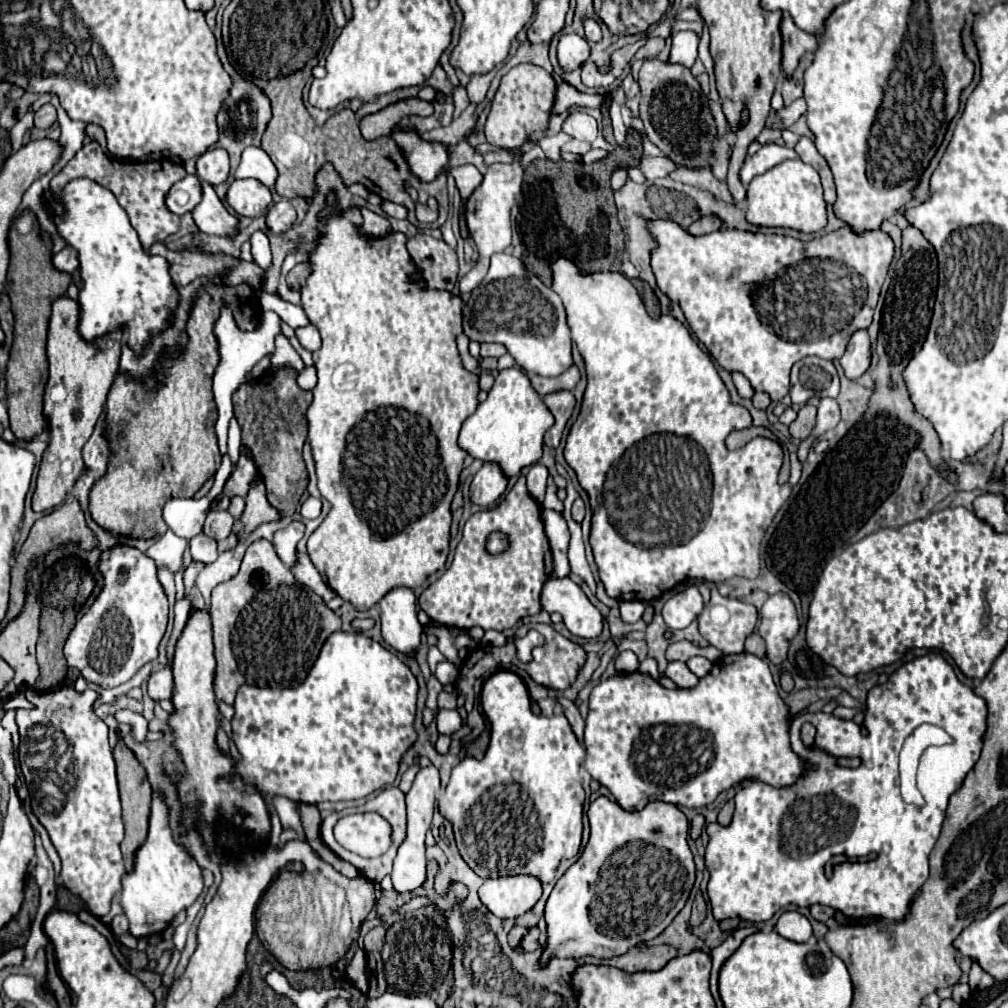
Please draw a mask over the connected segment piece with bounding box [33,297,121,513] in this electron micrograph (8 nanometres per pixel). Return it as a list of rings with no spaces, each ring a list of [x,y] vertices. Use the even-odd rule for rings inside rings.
[[[59,297],[59,301],[53,303],[53,313],[51,313],[51,321],[48,325],[47,333],[47,361],[49,361],[49,381],[47,381],[47,397],[45,397],[45,417],[47,417],[47,423],[49,423],[49,447],[45,449],[43,453],[43,461],[41,461],[41,469],[39,469],[39,475],[37,475],[37,487],[35,487],[35,493],[33,493],[33,511],[37,513],[45,513],[49,509],[53,509],[53,505],[59,505],[63,501],[63,497],[73,489],[77,477],[81,475],[81,471],[85,469],[83,467],[83,459],[81,459],[81,449],[83,445],[87,443],[87,439],[91,437],[93,433],[93,427],[99,419],[99,415],[103,413],[103,407],[105,407],[105,399],[107,399],[107,393],[113,385],[113,379],[117,375],[117,369],[119,369],[119,355],[121,355],[121,349],[119,347],[111,347],[111,349],[101,349],[101,345],[105,343],[103,341],[93,341],[93,345],[87,345],[81,337],[79,337],[79,331],[77,331],[77,325],[79,325],[79,305],[69,299],[69,297]],[[57,383],[63,383],[65,389],[67,389],[67,399],[61,401],[61,403],[53,403],[49,399],[49,391],[57,385]],[[75,389],[81,389],[83,397],[81,397],[81,403],[75,401]],[[61,473],[63,477],[63,483],[61,485],[55,485],[55,475]]]

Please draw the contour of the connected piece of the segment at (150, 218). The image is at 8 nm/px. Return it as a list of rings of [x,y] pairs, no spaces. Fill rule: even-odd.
[[[97,141],[85,143],[75,157],[51,179],[51,191],[59,193],[61,187],[65,183],[69,183],[69,179],[77,179],[77,177],[91,177],[95,179],[99,185],[107,187],[119,201],[119,205],[127,211],[133,229],[137,229],[139,241],[145,249],[149,249],[153,243],[157,241],[165,241],[171,233],[175,233],[179,229],[179,217],[175,213],[171,213],[165,205],[165,195],[169,193],[169,189],[173,187],[173,183],[181,181],[185,177],[185,169],[183,165],[175,165],[169,159],[163,161],[121,161],[115,157],[109,157],[103,153],[103,149],[99,147]]]

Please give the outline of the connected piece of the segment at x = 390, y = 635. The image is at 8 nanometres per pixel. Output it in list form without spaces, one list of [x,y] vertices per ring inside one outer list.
[[[407,587],[393,589],[381,603],[381,631],[385,643],[405,657],[415,657],[421,645],[423,625],[417,621],[415,595]]]

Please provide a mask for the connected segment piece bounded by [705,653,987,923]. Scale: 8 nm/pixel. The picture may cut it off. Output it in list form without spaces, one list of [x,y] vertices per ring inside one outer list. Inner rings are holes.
[[[929,653],[929,655],[923,655],[911,663],[905,663],[899,671],[895,671],[889,681],[885,685],[877,685],[869,691],[869,697],[875,697],[875,709],[869,709],[869,733],[863,735],[861,733],[861,727],[853,721],[847,721],[847,719],[839,719],[835,715],[829,715],[829,713],[805,713],[797,719],[793,719],[791,723],[791,729],[789,729],[789,739],[791,739],[791,749],[797,753],[797,757],[801,759],[803,763],[803,773],[801,777],[797,779],[795,785],[789,785],[789,787],[771,787],[763,781],[755,781],[751,783],[749,787],[737,791],[735,795],[735,815],[733,815],[733,821],[729,827],[721,827],[719,823],[709,823],[707,825],[707,835],[709,835],[709,845],[707,845],[707,853],[705,853],[705,865],[711,873],[711,879],[709,879],[709,887],[707,887],[707,893],[709,893],[709,901],[711,901],[711,907],[713,907],[713,917],[717,921],[723,921],[723,919],[733,919],[733,917],[739,917],[739,919],[745,919],[745,921],[751,921],[751,923],[761,923],[761,921],[767,921],[771,919],[781,907],[785,905],[797,905],[797,907],[811,907],[815,903],[821,903],[821,905],[829,905],[833,909],[839,909],[843,915],[847,917],[883,917],[883,919],[893,919],[893,921],[901,921],[907,911],[909,911],[909,905],[913,901],[913,895],[921,889],[921,885],[925,883],[925,879],[929,877],[929,853],[939,837],[939,831],[941,831],[941,825],[943,825],[943,819],[945,819],[945,809],[947,809],[947,801],[949,801],[949,791],[943,787],[943,793],[939,795],[929,795],[929,769],[927,769],[927,781],[925,781],[925,789],[923,789],[923,799],[925,799],[925,805],[923,807],[917,807],[917,805],[907,805],[903,799],[901,799],[901,793],[899,793],[899,751],[903,747],[903,741],[923,723],[931,723],[931,725],[939,725],[941,729],[945,729],[949,733],[949,737],[953,739],[951,745],[941,745],[941,747],[933,747],[933,753],[937,753],[939,757],[939,771],[943,771],[945,775],[953,777],[955,785],[961,785],[963,783],[963,777],[967,775],[969,769],[973,769],[975,761],[979,759],[979,753],[981,753],[981,747],[983,747],[983,733],[985,733],[985,727],[987,727],[987,705],[981,697],[977,697],[973,693],[973,689],[969,689],[967,685],[963,685],[953,667],[939,655],[939,653]],[[805,721],[811,721],[815,727],[817,727],[817,735],[815,735],[815,749],[805,749],[805,745],[801,743],[801,737],[799,737],[799,729]],[[831,757],[857,757],[861,763],[859,767],[855,769],[849,769],[849,767],[839,767],[835,763],[835,759]],[[875,852],[877,859],[873,861],[865,861],[865,863],[851,863],[851,859],[842,864],[839,864],[839,869],[835,871],[835,875],[831,878],[825,877],[825,863],[830,861],[833,855],[845,855],[853,854],[853,858],[857,859],[857,856],[867,857],[870,853]]]

